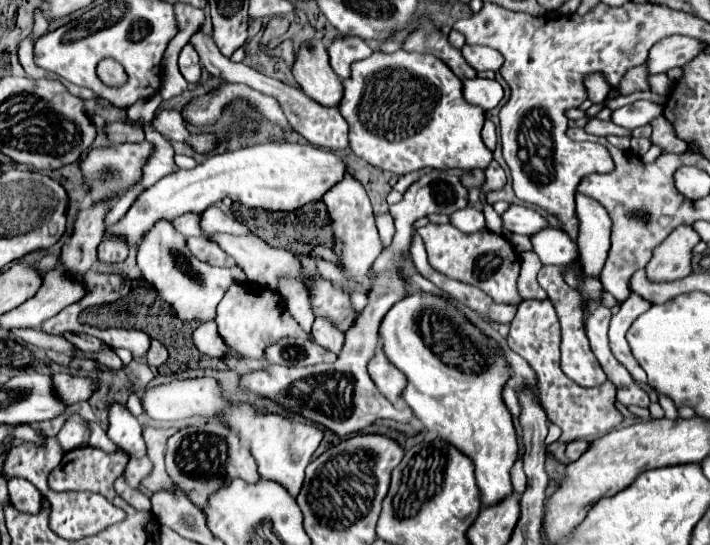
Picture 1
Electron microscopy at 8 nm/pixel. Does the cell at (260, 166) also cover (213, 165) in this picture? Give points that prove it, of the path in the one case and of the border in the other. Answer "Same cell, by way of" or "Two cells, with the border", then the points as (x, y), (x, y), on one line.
Same cell, by way of (237, 173)

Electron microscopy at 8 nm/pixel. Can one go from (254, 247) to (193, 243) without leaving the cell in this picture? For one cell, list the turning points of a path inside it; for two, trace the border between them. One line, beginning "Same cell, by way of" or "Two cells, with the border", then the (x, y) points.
Two cells, with the border (206, 236), (207, 239), (211, 239), (212, 242), (215, 242), (224, 250), (225, 253), (232, 256), (236, 260), (237, 265)

